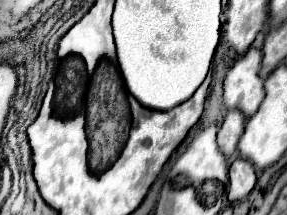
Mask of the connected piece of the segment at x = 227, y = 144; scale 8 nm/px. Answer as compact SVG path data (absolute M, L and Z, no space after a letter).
M229 110L227 116L225 116L225 122L223 126L219 128L219 134L217 134L217 144L219 144L219 150L229 158L235 154L237 150L237 142L241 138L245 130L245 116L243 112L239 110Z

